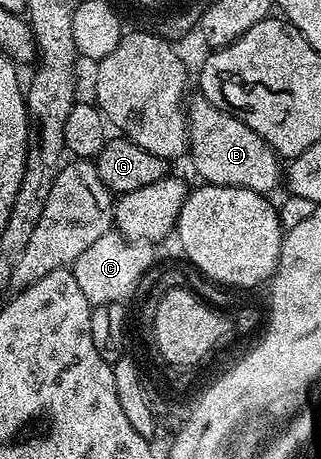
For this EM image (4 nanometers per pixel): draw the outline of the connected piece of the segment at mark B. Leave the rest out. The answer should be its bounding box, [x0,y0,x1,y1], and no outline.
[186,94,283,195]

